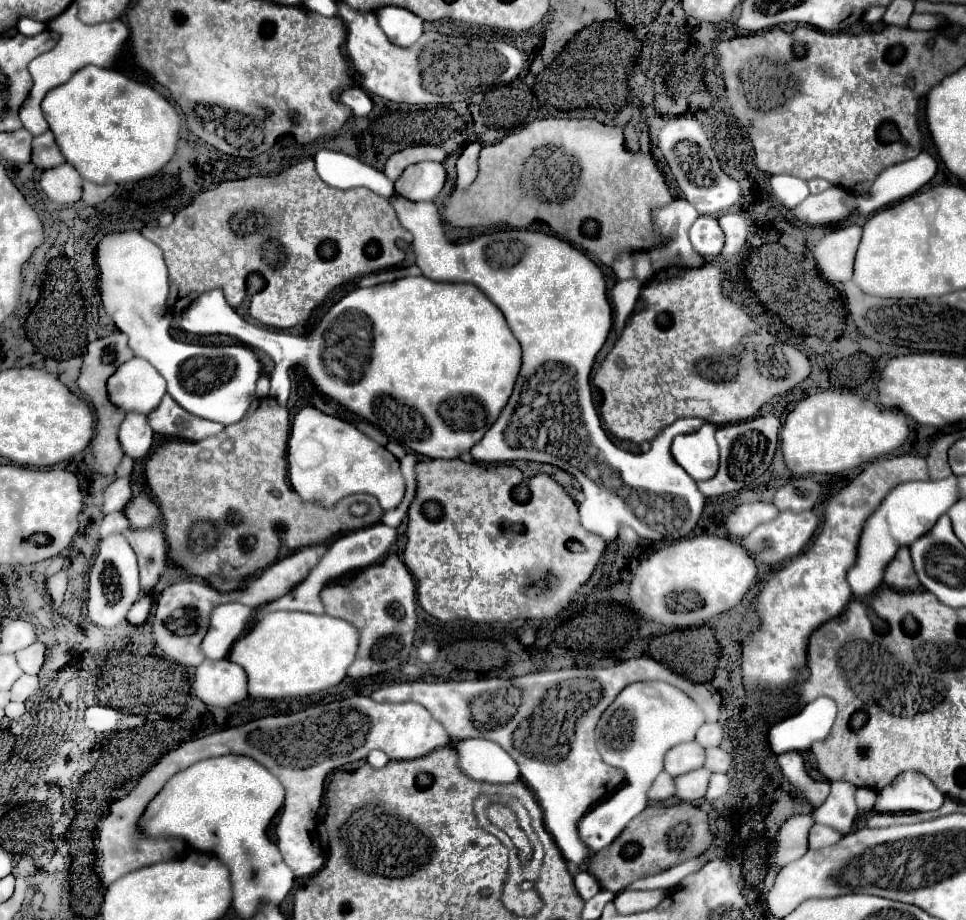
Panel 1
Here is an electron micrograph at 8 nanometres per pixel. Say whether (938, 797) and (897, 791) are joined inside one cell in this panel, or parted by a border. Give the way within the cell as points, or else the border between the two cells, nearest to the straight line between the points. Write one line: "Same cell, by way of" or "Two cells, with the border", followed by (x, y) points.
Same cell, by way of (912, 787)

